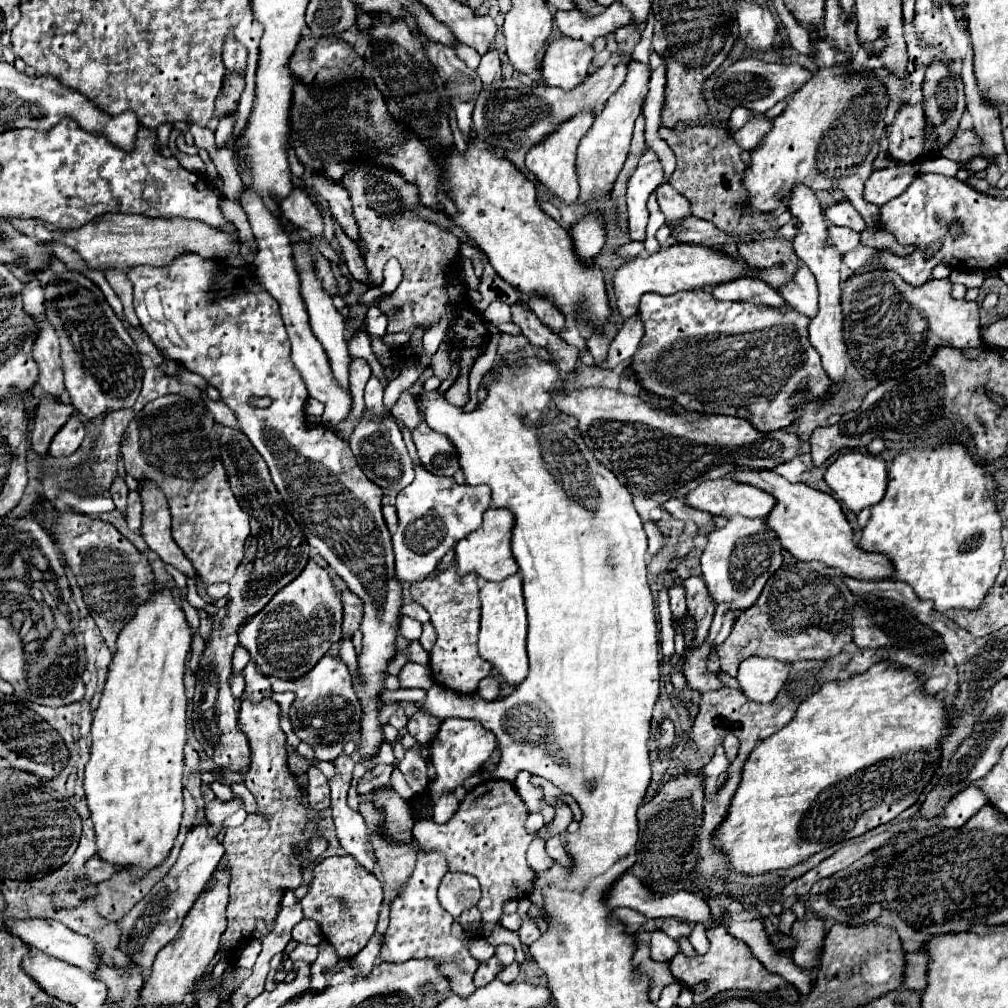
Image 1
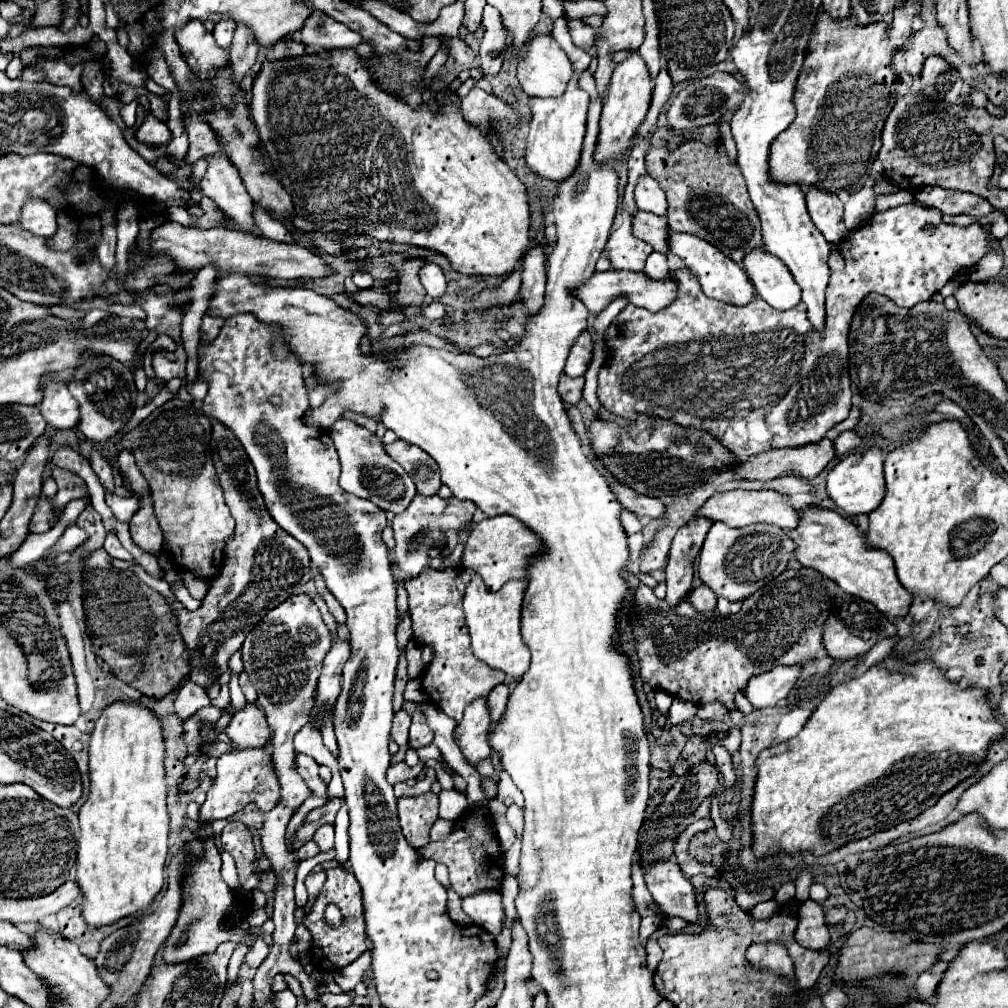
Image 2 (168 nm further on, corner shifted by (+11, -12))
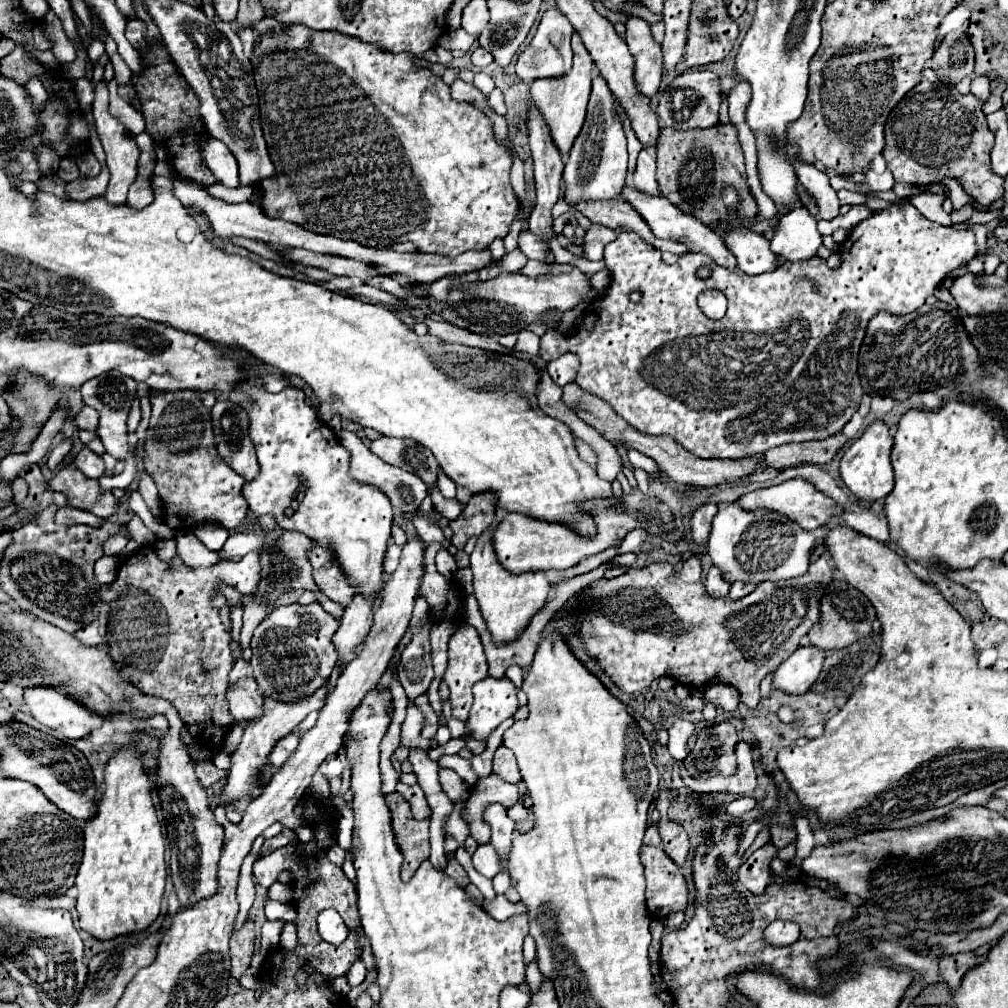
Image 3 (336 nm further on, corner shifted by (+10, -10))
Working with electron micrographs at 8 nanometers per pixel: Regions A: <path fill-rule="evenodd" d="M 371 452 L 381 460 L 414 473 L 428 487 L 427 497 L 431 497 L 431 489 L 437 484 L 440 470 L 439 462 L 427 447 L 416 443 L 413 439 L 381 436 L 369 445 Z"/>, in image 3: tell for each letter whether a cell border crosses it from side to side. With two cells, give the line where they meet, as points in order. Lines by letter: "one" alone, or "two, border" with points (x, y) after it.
A: one

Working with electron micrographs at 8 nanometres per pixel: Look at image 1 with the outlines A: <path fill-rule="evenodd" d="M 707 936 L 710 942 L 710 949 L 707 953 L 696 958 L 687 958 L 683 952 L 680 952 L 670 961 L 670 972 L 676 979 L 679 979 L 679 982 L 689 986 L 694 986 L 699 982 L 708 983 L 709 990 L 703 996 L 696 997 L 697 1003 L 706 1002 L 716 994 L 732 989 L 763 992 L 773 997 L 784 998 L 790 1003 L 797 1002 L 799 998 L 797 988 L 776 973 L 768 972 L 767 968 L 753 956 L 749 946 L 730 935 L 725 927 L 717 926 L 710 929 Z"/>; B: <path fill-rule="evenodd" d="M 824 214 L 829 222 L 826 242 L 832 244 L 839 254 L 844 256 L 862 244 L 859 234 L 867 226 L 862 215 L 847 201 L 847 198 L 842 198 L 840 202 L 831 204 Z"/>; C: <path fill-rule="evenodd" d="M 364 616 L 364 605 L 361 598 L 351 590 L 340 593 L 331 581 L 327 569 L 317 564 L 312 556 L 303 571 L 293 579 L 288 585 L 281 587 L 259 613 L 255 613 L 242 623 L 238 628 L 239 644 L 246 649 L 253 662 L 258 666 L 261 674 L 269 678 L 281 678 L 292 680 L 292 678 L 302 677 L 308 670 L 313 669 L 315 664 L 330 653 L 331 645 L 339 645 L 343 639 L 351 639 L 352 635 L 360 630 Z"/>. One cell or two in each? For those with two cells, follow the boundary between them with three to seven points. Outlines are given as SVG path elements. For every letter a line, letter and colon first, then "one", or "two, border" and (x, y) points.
A: one
B: two, border (829, 223), (846, 226), (859, 233)
C: two, border (340, 593), (342, 616), (342, 639)

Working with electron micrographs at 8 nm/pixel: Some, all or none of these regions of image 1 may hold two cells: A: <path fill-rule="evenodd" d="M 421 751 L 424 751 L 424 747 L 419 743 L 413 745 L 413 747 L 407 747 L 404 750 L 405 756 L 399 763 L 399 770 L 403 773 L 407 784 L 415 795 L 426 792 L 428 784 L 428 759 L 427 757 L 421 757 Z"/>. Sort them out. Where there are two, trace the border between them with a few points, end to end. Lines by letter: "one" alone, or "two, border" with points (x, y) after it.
A: one

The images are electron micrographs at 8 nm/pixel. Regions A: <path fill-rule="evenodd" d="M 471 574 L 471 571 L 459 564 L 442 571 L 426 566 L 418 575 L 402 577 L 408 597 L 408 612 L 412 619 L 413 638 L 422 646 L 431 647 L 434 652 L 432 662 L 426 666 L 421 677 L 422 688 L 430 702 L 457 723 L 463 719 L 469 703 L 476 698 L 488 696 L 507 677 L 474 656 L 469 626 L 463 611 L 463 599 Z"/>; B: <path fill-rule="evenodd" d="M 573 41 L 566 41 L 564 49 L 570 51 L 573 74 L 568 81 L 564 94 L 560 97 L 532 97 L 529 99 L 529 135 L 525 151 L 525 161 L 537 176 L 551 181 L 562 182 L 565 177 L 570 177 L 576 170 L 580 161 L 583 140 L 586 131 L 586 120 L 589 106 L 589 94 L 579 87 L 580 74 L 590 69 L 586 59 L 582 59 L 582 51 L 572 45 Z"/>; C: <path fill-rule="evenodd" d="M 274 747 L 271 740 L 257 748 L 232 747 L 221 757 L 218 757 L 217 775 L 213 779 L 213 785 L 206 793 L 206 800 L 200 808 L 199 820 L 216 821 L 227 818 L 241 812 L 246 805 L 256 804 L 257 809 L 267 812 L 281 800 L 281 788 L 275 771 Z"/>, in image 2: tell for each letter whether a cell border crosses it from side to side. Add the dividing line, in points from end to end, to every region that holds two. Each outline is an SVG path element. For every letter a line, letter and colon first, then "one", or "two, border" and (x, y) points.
A: one
B: one
C: one

